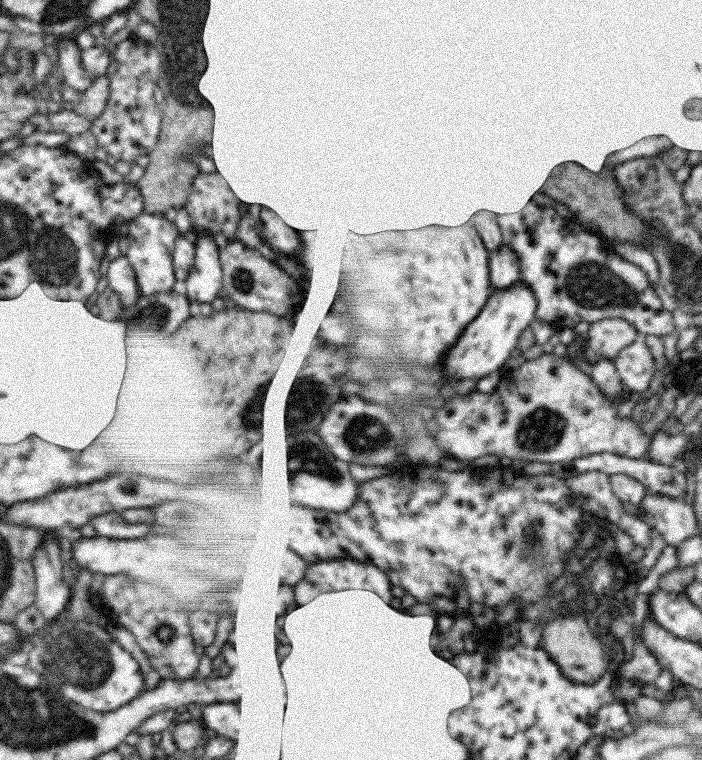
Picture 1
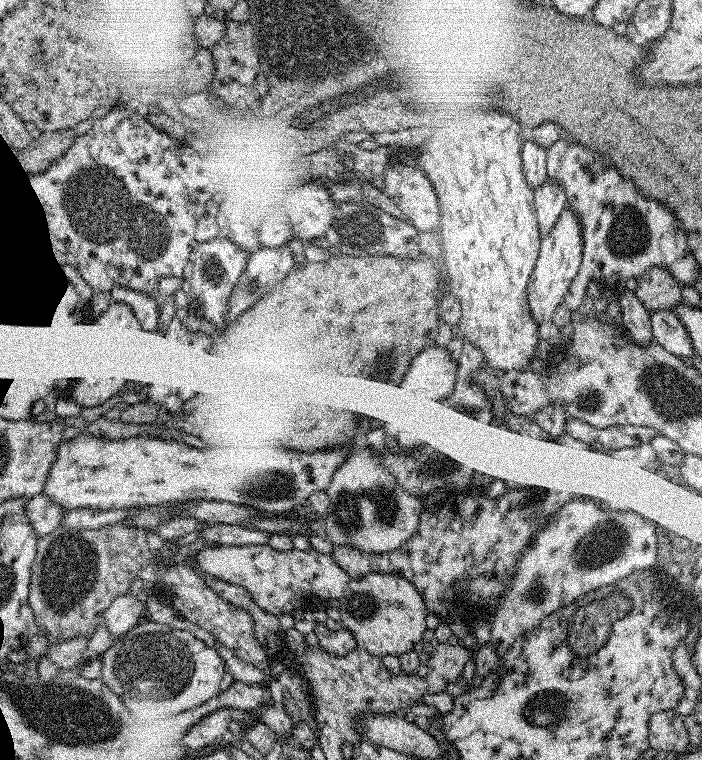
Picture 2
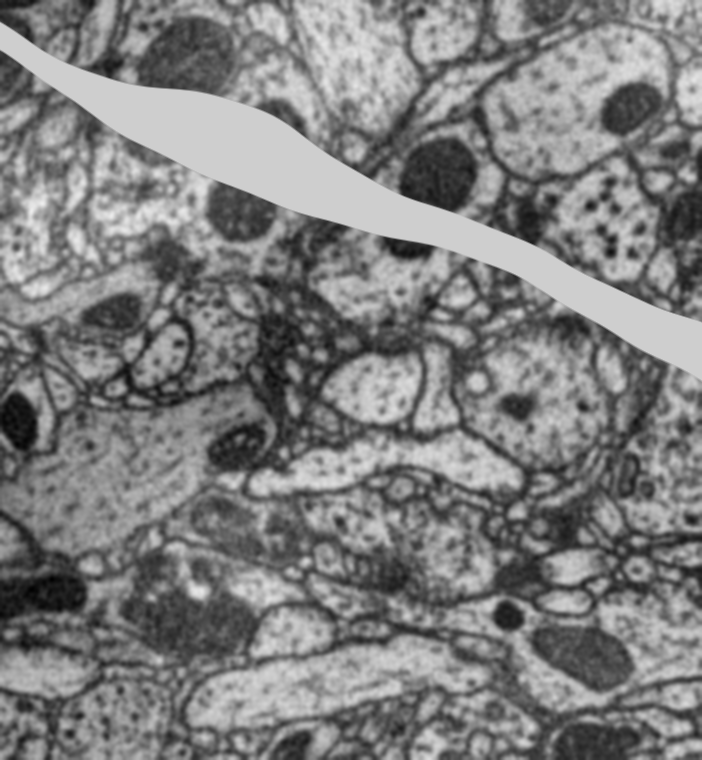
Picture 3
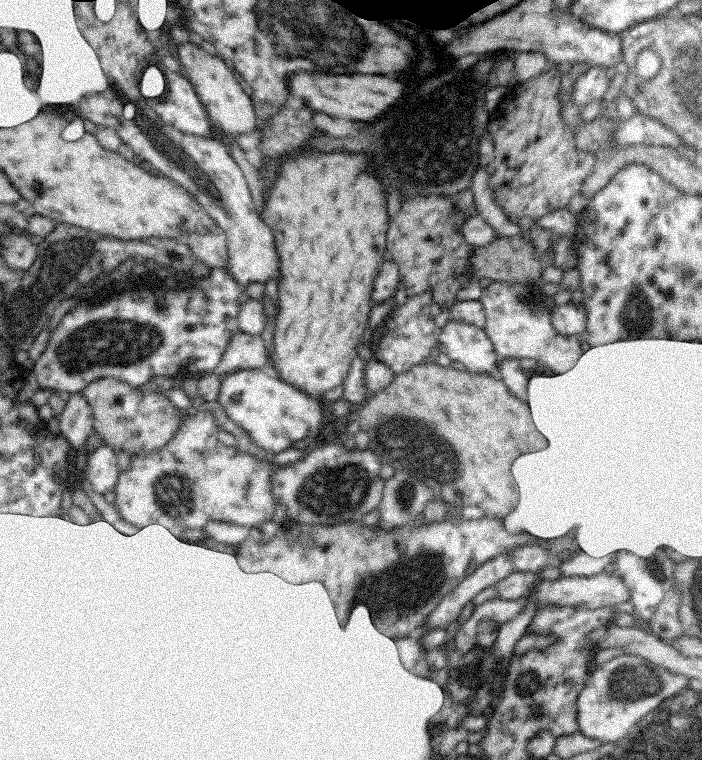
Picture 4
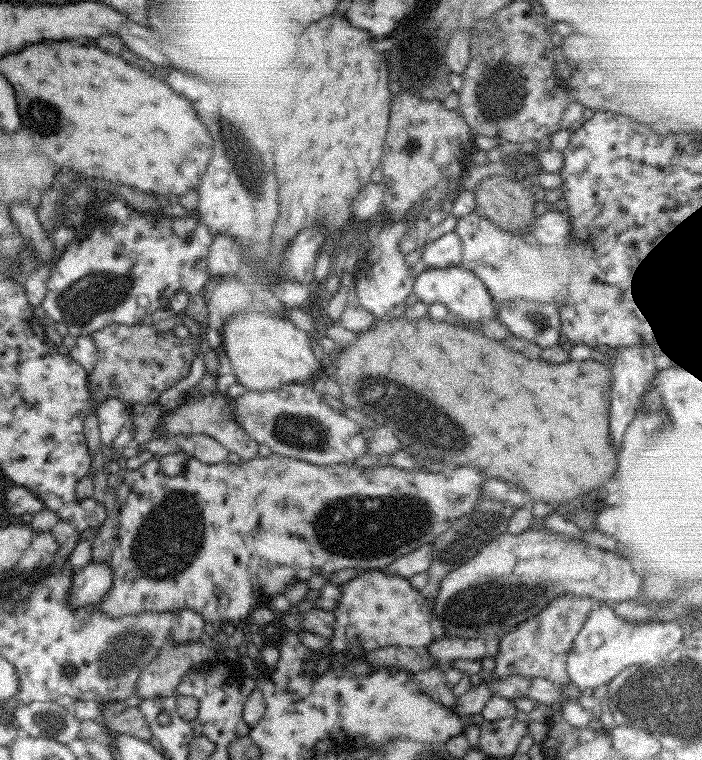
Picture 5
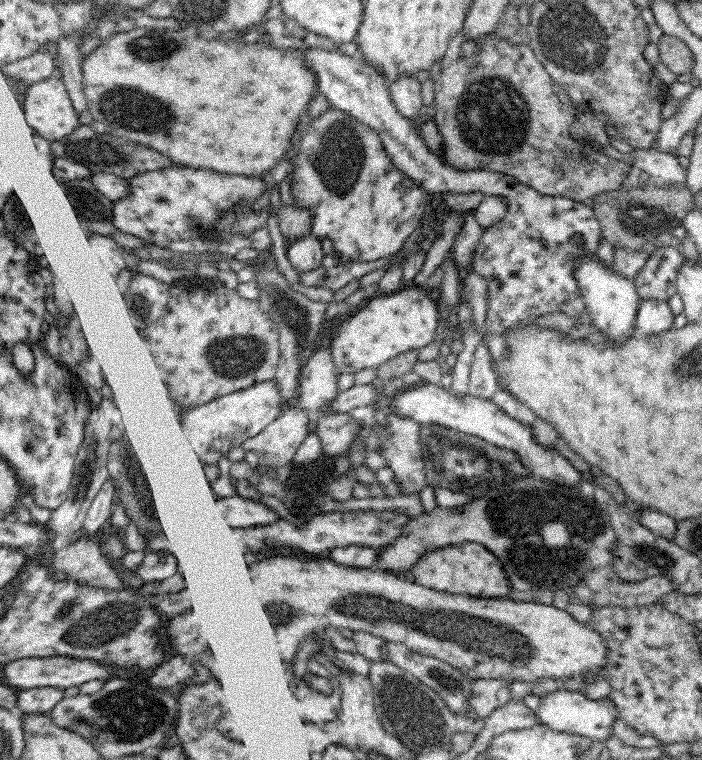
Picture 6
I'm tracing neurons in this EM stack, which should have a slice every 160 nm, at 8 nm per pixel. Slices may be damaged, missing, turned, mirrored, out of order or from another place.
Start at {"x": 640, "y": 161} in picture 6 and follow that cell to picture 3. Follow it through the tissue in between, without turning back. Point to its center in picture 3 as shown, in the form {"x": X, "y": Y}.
{"x": 42, "y": 286}

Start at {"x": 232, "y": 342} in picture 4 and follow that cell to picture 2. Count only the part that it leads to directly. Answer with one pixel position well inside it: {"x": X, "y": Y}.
{"x": 549, "y": 203}

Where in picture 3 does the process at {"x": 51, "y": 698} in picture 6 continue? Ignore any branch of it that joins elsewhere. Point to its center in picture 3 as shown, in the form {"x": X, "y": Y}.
{"x": 671, "y": 725}

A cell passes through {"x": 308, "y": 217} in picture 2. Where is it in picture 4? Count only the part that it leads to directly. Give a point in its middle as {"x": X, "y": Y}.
{"x": 467, "y": 344}

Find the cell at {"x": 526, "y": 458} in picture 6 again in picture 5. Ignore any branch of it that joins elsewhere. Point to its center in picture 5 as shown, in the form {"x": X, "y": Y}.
{"x": 296, "y": 423}

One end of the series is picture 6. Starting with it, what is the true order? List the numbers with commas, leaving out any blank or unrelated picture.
6, 3, 5, 4, 1, 2

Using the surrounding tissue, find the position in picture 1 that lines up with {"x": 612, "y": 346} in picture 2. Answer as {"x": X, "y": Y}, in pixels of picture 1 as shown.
{"x": 573, "y": 375}

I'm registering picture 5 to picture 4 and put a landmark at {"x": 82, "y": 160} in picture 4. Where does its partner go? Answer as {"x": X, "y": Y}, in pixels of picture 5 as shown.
{"x": 74, "y": 77}

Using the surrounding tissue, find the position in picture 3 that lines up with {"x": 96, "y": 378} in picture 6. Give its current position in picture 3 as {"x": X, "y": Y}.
{"x": 623, "y": 423}

